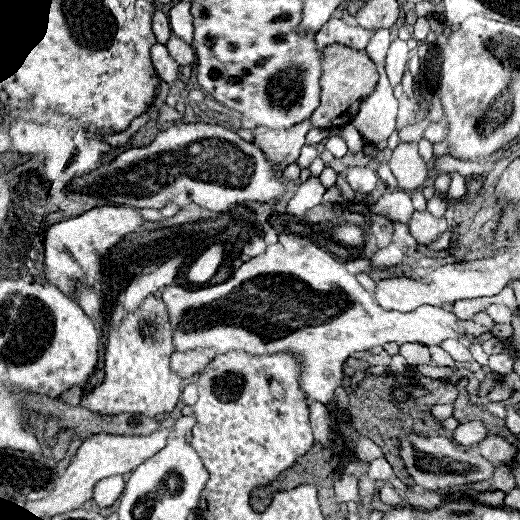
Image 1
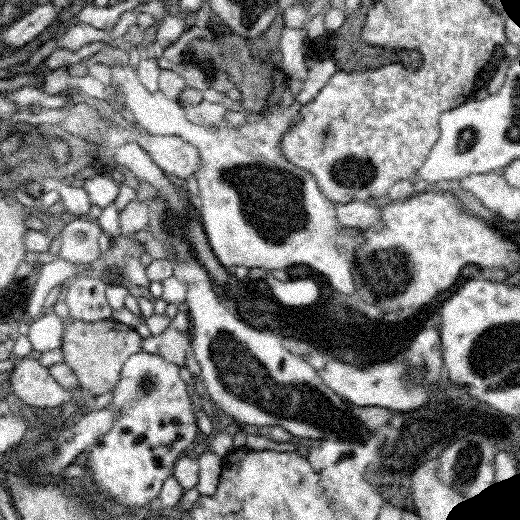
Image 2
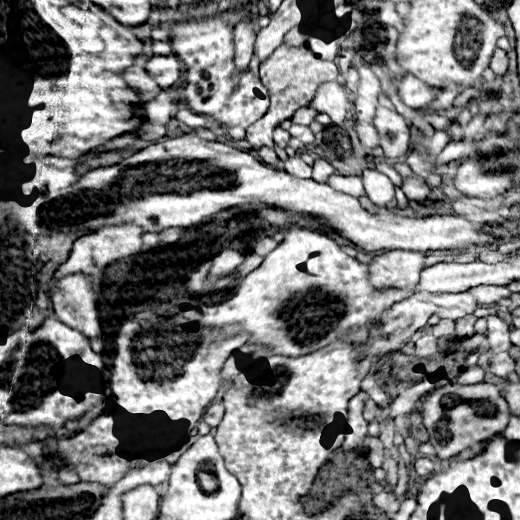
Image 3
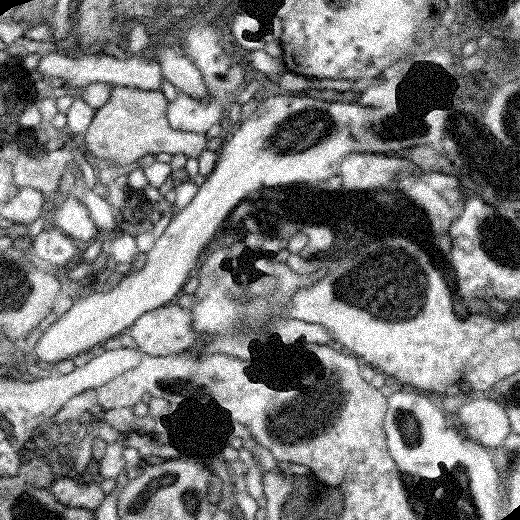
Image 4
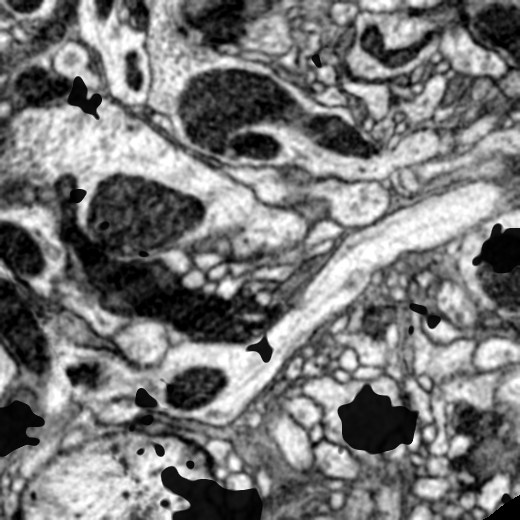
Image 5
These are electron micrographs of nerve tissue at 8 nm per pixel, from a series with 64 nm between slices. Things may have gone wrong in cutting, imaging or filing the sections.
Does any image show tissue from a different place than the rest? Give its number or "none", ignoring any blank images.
none

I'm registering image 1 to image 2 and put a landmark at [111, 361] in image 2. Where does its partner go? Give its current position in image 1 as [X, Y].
[332, 84]

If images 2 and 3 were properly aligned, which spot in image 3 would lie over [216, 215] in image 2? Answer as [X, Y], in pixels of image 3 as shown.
[333, 257]

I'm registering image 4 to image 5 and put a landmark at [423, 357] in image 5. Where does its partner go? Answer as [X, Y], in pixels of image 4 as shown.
[84, 190]

